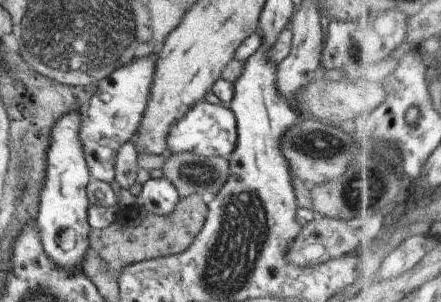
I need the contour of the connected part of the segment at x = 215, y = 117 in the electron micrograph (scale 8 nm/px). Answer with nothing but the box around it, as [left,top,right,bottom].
[166,99,237,158]

